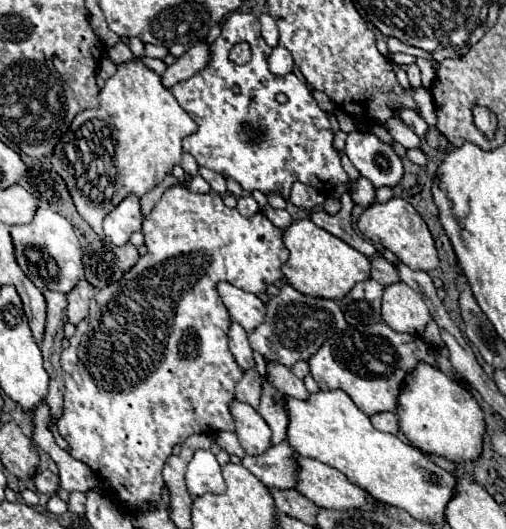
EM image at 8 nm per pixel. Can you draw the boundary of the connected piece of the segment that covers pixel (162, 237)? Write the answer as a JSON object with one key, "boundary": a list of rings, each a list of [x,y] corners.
{"boundary":[[[171,186],[165,190],[161,200],[153,206],[149,216],[145,218],[143,234],[145,234],[147,254],[141,256],[137,260],[137,264],[121,280],[105,286],[103,290],[99,290],[95,294],[97,308],[91,310],[89,320],[84,319],[76,325],[76,332],[69,339],[69,347],[61,354],[61,368],[63,368],[63,380],[65,380],[65,404],[63,404],[63,416],[57,420],[57,432],[69,444],[67,452],[73,458],[85,462],[99,476],[99,480],[107,482],[107,494],[113,496],[123,508],[133,510],[133,512],[153,512],[155,508],[151,506],[151,502],[155,502],[155,504],[161,502],[161,488],[165,486],[161,472],[163,472],[163,466],[165,466],[167,458],[171,456],[171,450],[175,444],[185,442],[185,438],[189,438],[191,434],[209,434],[211,436],[211,434],[221,432],[221,430],[225,430],[225,432],[235,430],[235,424],[233,424],[233,418],[227,410],[227,404],[233,400],[235,382],[239,382],[243,372],[237,366],[237,362],[227,346],[227,326],[229,326],[231,318],[229,318],[227,308],[223,306],[221,298],[217,296],[217,290],[215,290],[217,282],[225,280],[225,282],[229,282],[237,288],[243,288],[247,292],[265,292],[265,288],[269,284],[283,278],[281,266],[289,258],[289,250],[285,248],[285,244],[281,240],[283,232],[277,226],[271,226],[271,222],[267,218],[263,218],[261,212],[257,212],[251,218],[245,218],[237,212],[237,208],[227,208],[219,194],[189,192],[183,186]]]}

